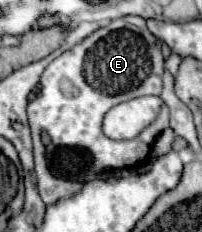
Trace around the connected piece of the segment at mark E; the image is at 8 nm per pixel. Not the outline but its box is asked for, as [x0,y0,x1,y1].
[28,16,168,204]

